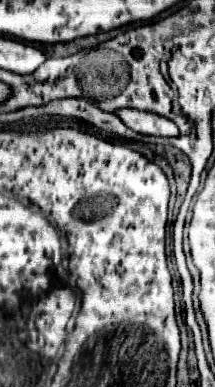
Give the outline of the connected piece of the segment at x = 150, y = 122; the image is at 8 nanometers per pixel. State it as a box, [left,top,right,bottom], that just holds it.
[114,109,178,135]

